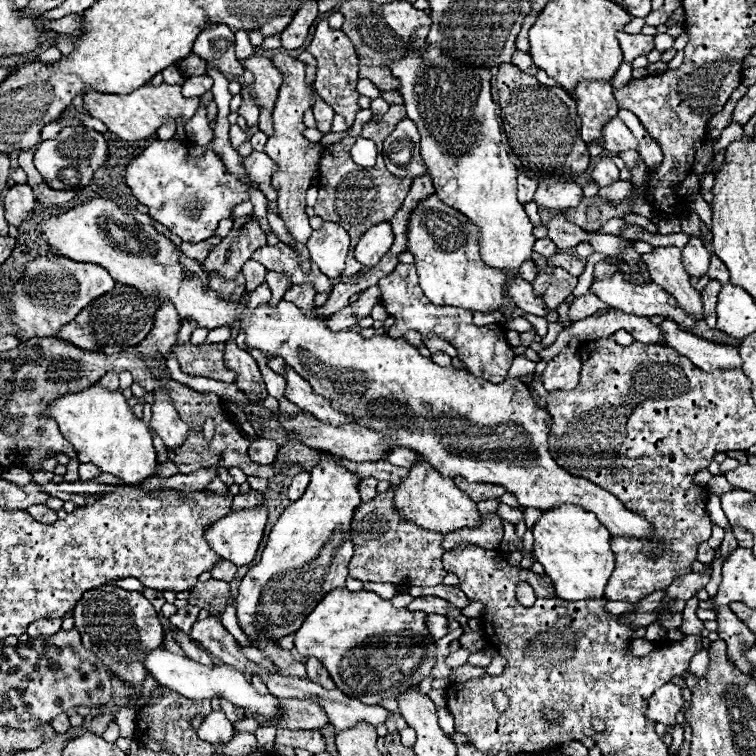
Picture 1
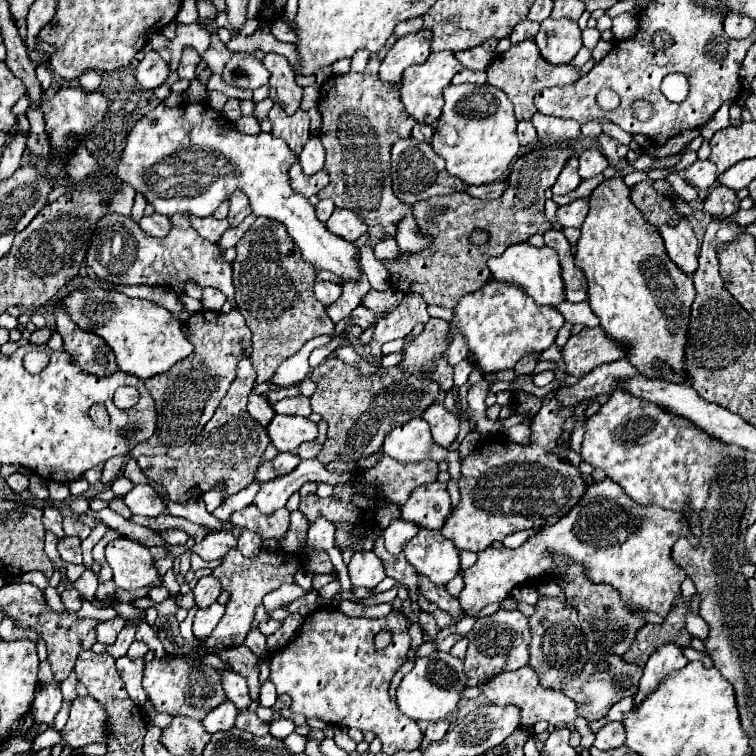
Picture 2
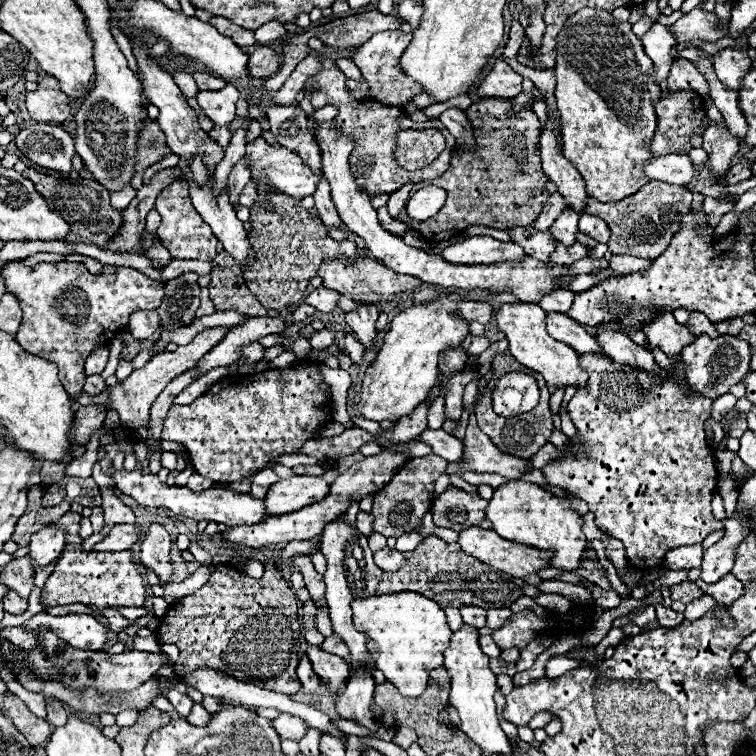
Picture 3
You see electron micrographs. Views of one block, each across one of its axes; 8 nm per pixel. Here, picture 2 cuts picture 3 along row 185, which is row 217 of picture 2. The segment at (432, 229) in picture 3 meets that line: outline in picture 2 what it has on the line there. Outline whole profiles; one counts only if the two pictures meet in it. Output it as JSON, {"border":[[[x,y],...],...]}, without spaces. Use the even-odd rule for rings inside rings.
{"border":[[[558,146],[558,148],[550,148],[550,150],[530,150],[526,156],[520,156],[516,162],[512,162],[512,168],[508,172],[508,188],[504,190],[504,194],[498,200],[476,200],[470,198],[466,192],[454,192],[448,196],[434,196],[428,200],[423,200],[413,204],[413,216],[422,232],[430,234],[434,238],[434,244],[430,246],[430,250],[422,250],[418,254],[400,254],[396,260],[392,262],[384,262],[384,266],[390,272],[390,282],[394,288],[402,290],[402,292],[420,292],[426,300],[426,304],[436,304],[442,308],[454,308],[456,302],[464,296],[470,294],[472,290],[478,290],[480,286],[484,286],[490,280],[490,270],[486,266],[486,260],[490,256],[500,256],[508,246],[518,244],[518,242],[526,242],[532,234],[544,234],[546,230],[552,228],[552,224],[546,220],[544,216],[544,192],[548,188],[554,186],[558,174],[562,172],[564,164],[570,160],[574,148],[566,146]],[[430,208],[440,210],[430,222],[426,222],[426,213]],[[474,230],[484,230],[488,234],[488,242],[482,246],[476,246],[470,236]]]}

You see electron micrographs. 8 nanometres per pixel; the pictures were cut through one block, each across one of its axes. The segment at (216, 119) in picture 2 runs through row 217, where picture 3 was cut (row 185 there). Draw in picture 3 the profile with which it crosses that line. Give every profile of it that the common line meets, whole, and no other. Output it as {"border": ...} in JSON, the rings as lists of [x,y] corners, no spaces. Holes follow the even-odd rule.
{"border":[[[256,138],[252,142],[246,144],[246,160],[248,160],[248,168],[252,172],[252,182],[264,182],[264,186],[268,190],[292,196],[292,198],[306,198],[312,196],[316,192],[316,184],[318,184],[318,176],[302,162],[302,158],[298,154],[294,154],[292,150],[280,146],[272,146],[268,144],[264,138]],[[194,156],[194,158],[192,158],[190,170],[192,170],[194,182],[196,182],[198,186],[204,186],[204,184],[208,184],[208,180],[210,180],[210,172],[208,172],[208,168],[204,166],[204,162],[202,162],[202,158],[200,158],[200,156]]]}

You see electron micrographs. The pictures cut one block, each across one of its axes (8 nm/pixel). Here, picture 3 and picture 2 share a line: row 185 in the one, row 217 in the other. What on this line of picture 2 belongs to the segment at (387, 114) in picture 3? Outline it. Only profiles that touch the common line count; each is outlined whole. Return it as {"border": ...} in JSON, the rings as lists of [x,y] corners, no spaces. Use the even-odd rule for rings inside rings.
{"border":[[[412,18],[408,22],[400,22],[400,26],[396,26],[394,34],[388,38],[386,46],[378,52],[372,54],[368,60],[368,66],[364,72],[348,72],[344,76],[332,76],[322,84],[320,90],[320,114],[322,114],[322,128],[320,128],[320,140],[326,148],[326,170],[330,174],[330,182],[324,190],[318,192],[318,198],[326,196],[338,206],[338,208],[346,208],[346,210],[354,210],[366,224],[368,224],[368,246],[376,246],[380,240],[384,240],[386,236],[396,236],[396,222],[400,222],[400,218],[404,218],[406,214],[412,214],[412,204],[404,204],[396,198],[394,190],[392,190],[392,182],[390,182],[390,148],[392,144],[402,138],[402,136],[410,136],[416,120],[408,118],[404,104],[400,102],[400,86],[392,86],[390,82],[380,82],[378,76],[378,68],[386,56],[386,52],[390,50],[390,46],[402,38],[404,34],[412,34],[418,32],[422,28],[422,18]]]}

